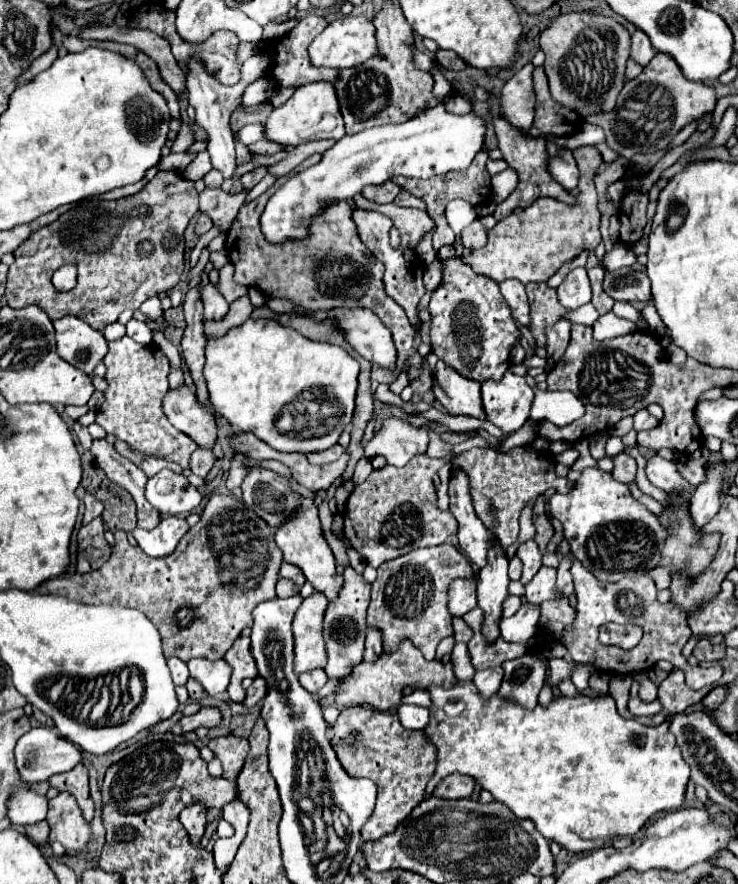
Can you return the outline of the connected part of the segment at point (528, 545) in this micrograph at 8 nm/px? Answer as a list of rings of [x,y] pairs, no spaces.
[[[530,539],[526,543],[520,543],[520,547],[516,551],[516,557],[520,557],[520,561],[522,561],[520,581],[530,581],[536,575],[536,571],[540,569],[540,565],[542,565],[540,563],[540,549],[538,549],[536,541]]]

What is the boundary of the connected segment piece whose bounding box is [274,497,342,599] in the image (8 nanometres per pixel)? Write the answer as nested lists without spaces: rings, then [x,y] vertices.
[[[300,497],[298,509],[276,529],[274,539],[284,555],[284,561],[298,565],[306,581],[310,581],[316,591],[322,591],[328,599],[334,599],[338,595],[338,589],[342,587],[342,577],[336,575],[336,561],[324,539],[320,519],[318,519],[318,509],[310,497]]]

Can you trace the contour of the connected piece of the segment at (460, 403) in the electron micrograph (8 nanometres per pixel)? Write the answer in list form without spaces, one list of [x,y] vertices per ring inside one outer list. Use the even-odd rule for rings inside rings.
[[[444,361],[436,363],[434,383],[444,391],[448,399],[436,399],[450,415],[470,415],[482,417],[482,399],[480,399],[480,383],[474,379],[466,379],[456,369],[446,365]]]

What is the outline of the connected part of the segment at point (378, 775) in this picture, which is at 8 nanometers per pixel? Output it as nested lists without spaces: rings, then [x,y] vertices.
[[[356,705],[356,707],[342,709],[342,713],[338,715],[338,719],[332,727],[330,743],[332,743],[332,749],[336,751],[338,761],[342,763],[346,773],[350,773],[354,777],[370,777],[378,785],[376,809],[374,809],[372,817],[366,821],[366,825],[362,827],[362,841],[382,839],[384,835],[392,833],[392,829],[396,829],[410,815],[410,811],[424,799],[424,789],[426,789],[428,781],[434,777],[434,769],[436,769],[436,763],[438,763],[436,761],[436,747],[426,737],[424,731],[404,729],[400,725],[400,719],[398,719],[396,711],[382,713],[382,711],[366,707],[366,705]]]

